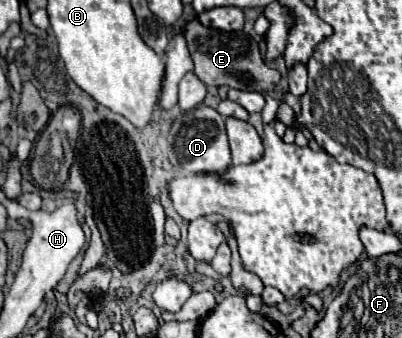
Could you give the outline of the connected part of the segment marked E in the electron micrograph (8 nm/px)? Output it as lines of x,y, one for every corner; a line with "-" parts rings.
198,21
190,23
186,33
186,41
190,45
190,55
194,61
194,73
206,85
228,85
240,91
260,91
272,93
280,81
280,73
264,63
260,45
246,35
244,31
238,33
224,33
218,29
206,29

